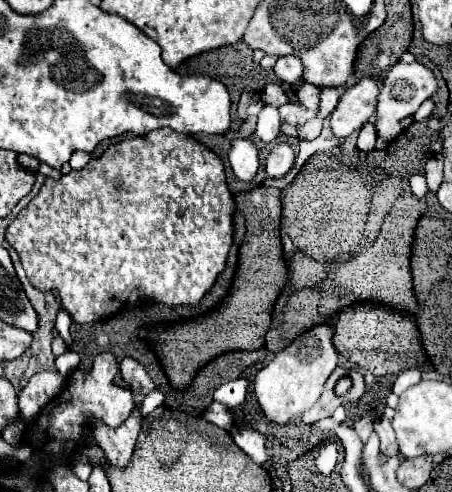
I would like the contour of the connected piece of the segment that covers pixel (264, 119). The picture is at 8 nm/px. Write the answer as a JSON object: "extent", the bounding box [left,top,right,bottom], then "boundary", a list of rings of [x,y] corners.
{"extent":[246,106,280,144],"boundary":[[[264,106],[264,110],[260,112],[258,117],[256,130],[246,140],[252,142],[252,144],[256,144],[256,142],[272,144],[272,142],[276,142],[278,134],[280,134],[280,116],[278,116],[278,110],[274,106]]]}

